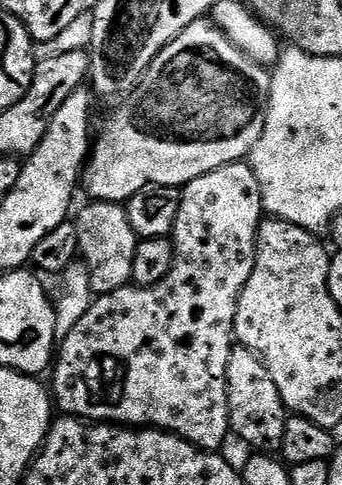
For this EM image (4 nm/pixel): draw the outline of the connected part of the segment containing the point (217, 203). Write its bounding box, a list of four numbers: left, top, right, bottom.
[51,162,263,452]

